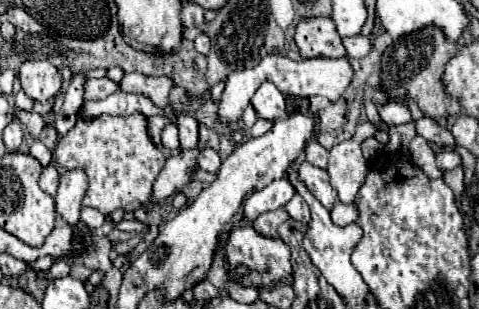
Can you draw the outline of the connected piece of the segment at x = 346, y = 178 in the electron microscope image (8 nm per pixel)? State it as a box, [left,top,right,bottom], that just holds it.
[327,120,377,204]

